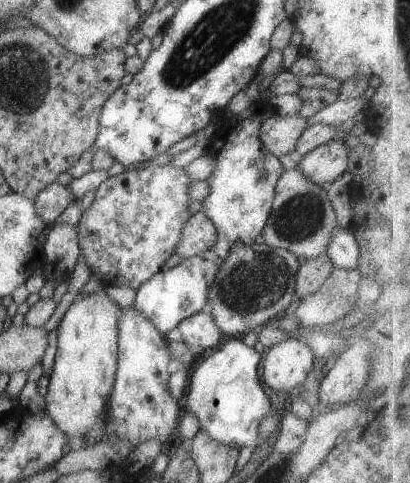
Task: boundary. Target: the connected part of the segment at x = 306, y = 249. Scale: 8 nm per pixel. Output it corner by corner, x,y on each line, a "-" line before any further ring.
298,168
285,169
276,183
271,213
262,231
266,243
273,249
288,249
297,257
315,259
326,253
332,229
336,227
337,217
327,196
327,188
307,181

